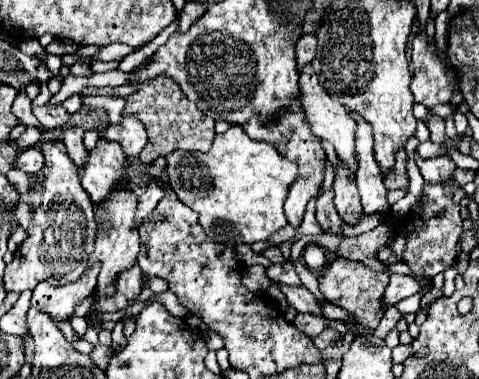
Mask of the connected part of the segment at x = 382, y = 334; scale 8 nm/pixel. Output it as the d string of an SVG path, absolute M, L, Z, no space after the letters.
M394 306L389 307L373 334L381 339L384 339L389 331L396 327L397 322L399 322L402 317L402 314L397 308Z

